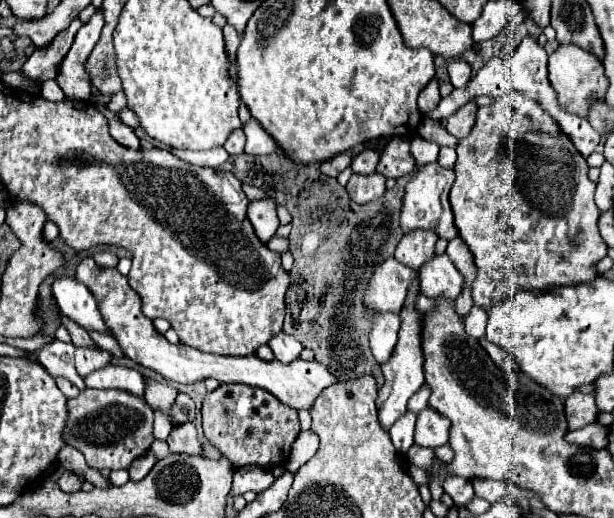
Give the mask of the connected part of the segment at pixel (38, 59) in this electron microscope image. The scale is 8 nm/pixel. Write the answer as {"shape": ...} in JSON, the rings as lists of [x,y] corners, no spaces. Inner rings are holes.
{"shape":[[[74,18],[74,22],[70,22],[66,30],[58,32],[58,36],[46,48],[36,48],[32,56],[26,60],[26,64],[22,66],[22,72],[42,82],[48,78],[54,78],[54,72],[62,62],[62,58],[66,56],[66,52],[70,50],[74,34],[80,30],[80,26],[82,26],[82,20]]]}

